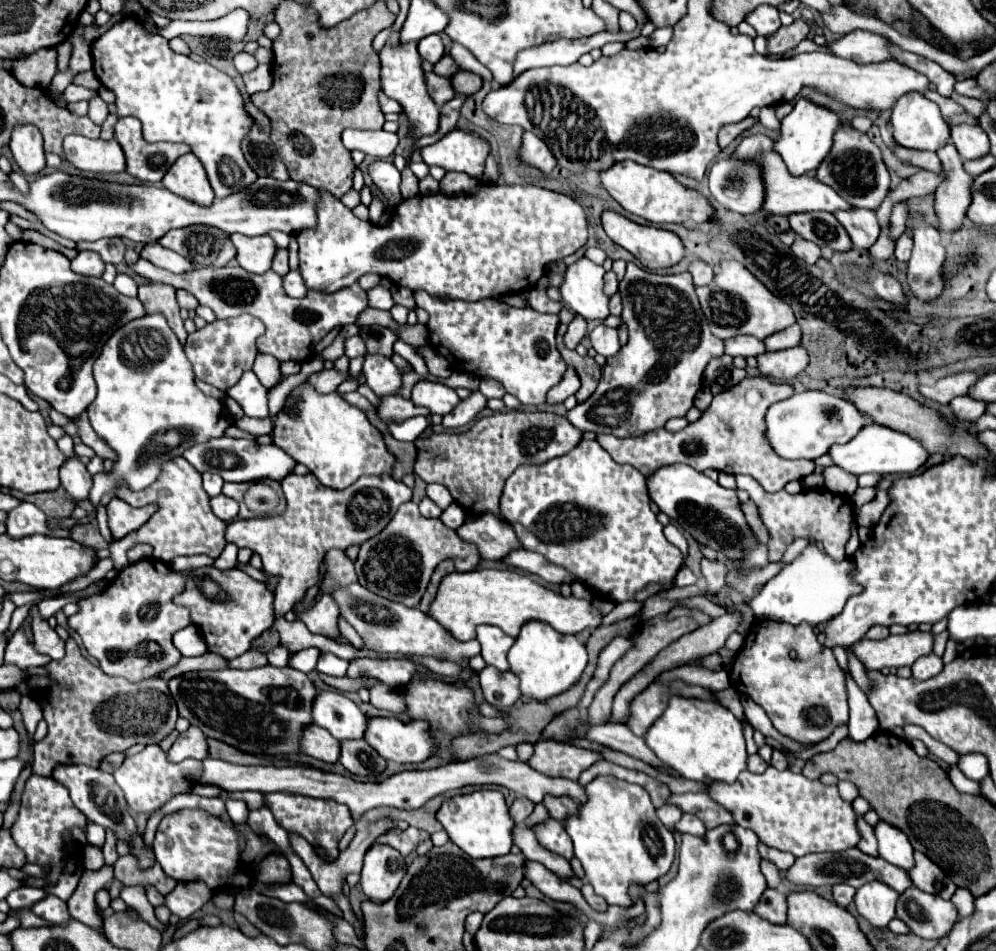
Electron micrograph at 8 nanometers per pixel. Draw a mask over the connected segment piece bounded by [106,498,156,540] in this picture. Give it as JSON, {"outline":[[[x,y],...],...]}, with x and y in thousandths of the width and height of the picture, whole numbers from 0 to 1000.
{"outline":[[[112,524],[110,530],[106,530],[108,551],[110,551],[110,557],[112,557],[112,562],[114,562],[116,568],[120,568],[127,562],[131,562],[133,557],[141,555],[145,549],[149,549],[149,545],[155,538],[157,538],[155,530],[143,532],[143,534],[135,534],[135,532],[129,532],[120,524]]]}

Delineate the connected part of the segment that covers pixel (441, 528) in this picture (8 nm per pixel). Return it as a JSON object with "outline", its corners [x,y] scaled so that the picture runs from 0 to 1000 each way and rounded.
{"outline":[[[412,526],[400,534],[396,545],[378,566],[371,566],[361,576],[361,583],[355,593],[359,612],[371,623],[396,633],[404,633],[406,637],[420,637],[436,597],[446,587],[456,587],[458,599],[466,601],[476,599],[482,589],[476,572],[470,572],[460,566],[460,562],[448,555],[442,547],[426,545],[420,538],[420,530]]]}

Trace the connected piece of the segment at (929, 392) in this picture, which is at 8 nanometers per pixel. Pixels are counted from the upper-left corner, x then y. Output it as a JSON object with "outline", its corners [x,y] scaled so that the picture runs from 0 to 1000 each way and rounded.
{"outline":[[[962,391],[942,400],[938,406],[922,406],[922,412],[942,425],[952,425],[960,416],[968,416],[972,408],[984,397],[982,391]]]}

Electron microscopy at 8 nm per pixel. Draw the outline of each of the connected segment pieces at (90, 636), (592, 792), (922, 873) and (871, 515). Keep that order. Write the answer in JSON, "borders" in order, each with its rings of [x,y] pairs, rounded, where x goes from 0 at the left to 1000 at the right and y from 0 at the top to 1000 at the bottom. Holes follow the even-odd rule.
{"borders":[[[[147,587],[147,589],[141,589],[120,599],[118,606],[104,618],[102,625],[78,631],[76,635],[80,641],[68,650],[68,656],[80,667],[88,688],[98,694],[100,702],[108,711],[122,711],[131,717],[159,713],[165,705],[171,705],[183,692],[181,683],[173,677],[173,667],[191,656],[189,641],[173,633],[173,627],[181,620],[185,620],[185,601],[177,601],[169,597],[169,593],[157,587]],[[157,677],[161,677],[161,686],[153,681]]],[[[598,816],[594,822],[586,826],[588,831],[588,843],[580,845],[580,854],[570,858],[564,866],[570,879],[576,885],[576,896],[578,902],[584,906],[586,917],[588,917],[588,927],[596,932],[596,938],[604,942],[610,951],[618,953],[633,953],[631,944],[631,930],[635,925],[643,930],[653,930],[655,925],[663,923],[665,919],[671,917],[677,896],[679,896],[679,885],[675,875],[661,862],[659,850],[653,843],[653,835],[639,824],[631,824],[627,820],[620,820],[616,816]]],[[[918,896],[918,904],[920,904],[918,913],[912,917],[916,930],[928,938],[934,938],[948,946],[954,946],[954,942],[960,936],[960,930],[938,906],[934,906],[932,900]]],[[[892,507],[892,509],[884,509],[884,511],[886,511],[886,513],[882,515],[880,524],[878,524],[876,528],[867,530],[867,532],[865,532],[863,536],[861,536],[859,549],[861,549],[863,553],[871,553],[871,555],[880,553],[880,549],[882,549],[884,540],[886,540],[886,538],[888,538],[888,534],[892,532],[892,522],[890,522],[890,511],[894,511],[894,507]]]]}

